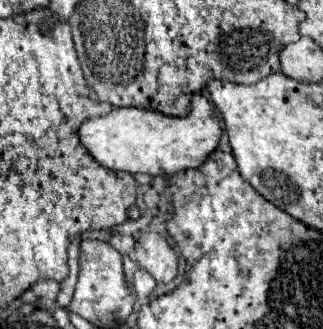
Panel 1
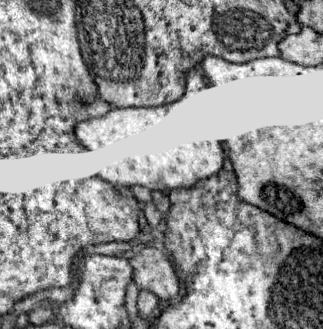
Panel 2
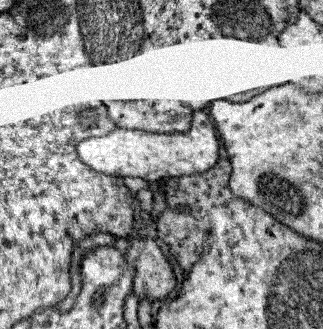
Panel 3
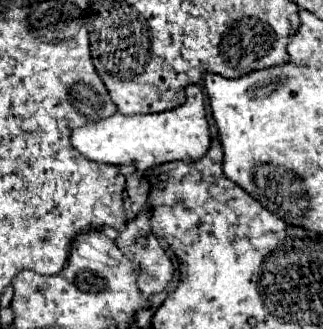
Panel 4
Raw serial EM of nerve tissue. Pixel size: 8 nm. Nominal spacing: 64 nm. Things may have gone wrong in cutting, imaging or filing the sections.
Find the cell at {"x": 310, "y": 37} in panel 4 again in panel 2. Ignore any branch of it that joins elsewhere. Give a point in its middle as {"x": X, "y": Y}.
{"x": 307, "y": 50}

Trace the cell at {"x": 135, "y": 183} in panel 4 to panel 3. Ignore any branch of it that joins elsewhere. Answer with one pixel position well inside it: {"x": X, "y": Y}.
{"x": 147, "y": 201}

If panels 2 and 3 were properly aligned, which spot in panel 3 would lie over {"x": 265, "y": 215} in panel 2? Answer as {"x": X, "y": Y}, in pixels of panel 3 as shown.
{"x": 265, "y": 212}

